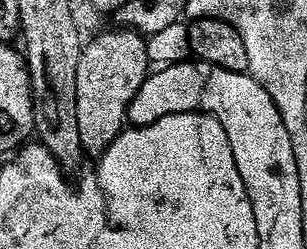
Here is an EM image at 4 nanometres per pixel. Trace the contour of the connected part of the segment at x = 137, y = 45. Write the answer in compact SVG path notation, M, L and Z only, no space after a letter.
M121 27L111 28L111 33L102 33L91 36L88 47L84 51L84 63L81 76L81 98L80 98L80 135L83 150L87 154L101 155L105 153L107 146L110 146L122 132L128 121L130 105L133 99L141 91L141 87L148 78L146 68L152 65L152 58L148 52L148 41L141 33L132 29Z

